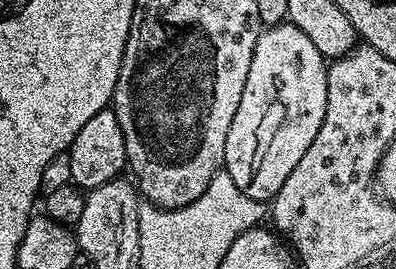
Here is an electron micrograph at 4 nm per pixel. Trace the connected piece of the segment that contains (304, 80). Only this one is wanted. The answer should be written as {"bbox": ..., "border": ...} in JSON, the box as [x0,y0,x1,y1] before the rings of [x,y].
{"bbox":[223,23,326,202],"border":[[[290,23],[265,28],[257,36],[254,55],[250,59],[250,75],[246,75],[246,87],[242,87],[242,103],[234,111],[234,123],[226,131],[226,151],[223,172],[238,183],[238,191],[250,195],[250,199],[271,202],[278,195],[282,183],[290,179],[290,171],[298,167],[298,159],[306,155],[322,119],[326,115],[326,59],[310,43],[308,36]]]}

